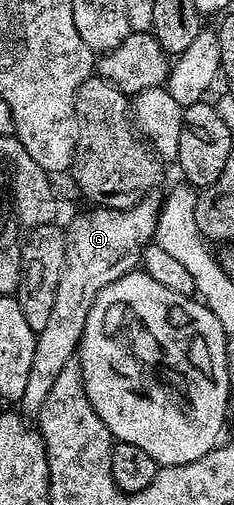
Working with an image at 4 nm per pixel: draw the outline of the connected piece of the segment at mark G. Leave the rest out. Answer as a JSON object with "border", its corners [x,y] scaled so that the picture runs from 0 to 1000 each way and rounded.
{"border":[[[654,392],[598,396],[556,412],[423,412],[410,408],[376,414],[385,420],[346,420],[299,444],[286,444],[278,463],[278,525],[252,566],[235,574],[235,606],[218,606],[218,624],[201,630],[201,648],[158,659],[150,677],[150,717],[128,747],[115,749],[115,766],[98,788],[81,796],[94,818],[154,820],[175,814],[184,796],[201,796],[201,778],[218,774],[218,762],[235,749],[252,749],[269,725],[312,713],[333,699],[355,661],[355,646],[372,642],[372,622],[389,618],[389,606],[423,582],[474,558],[491,558],[513,547],[573,537],[607,521],[624,487],[671,465],[671,432],[679,426],[675,398]]]}

